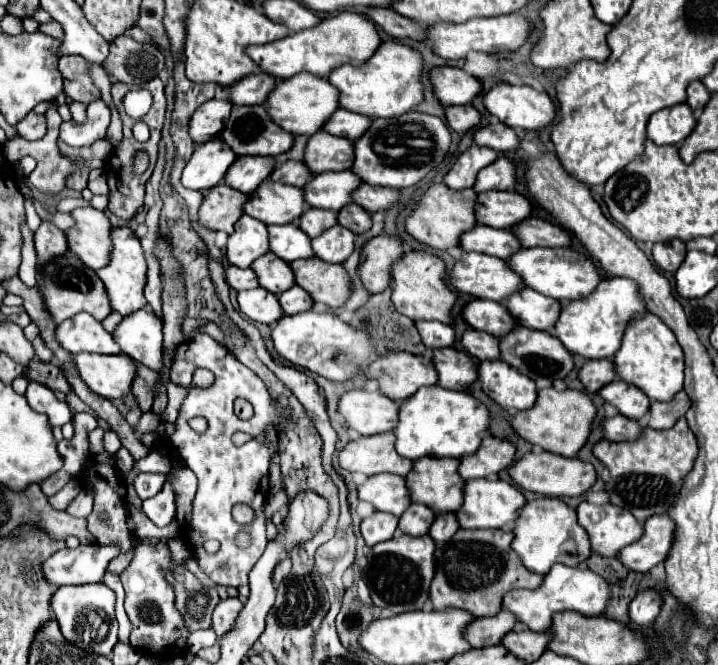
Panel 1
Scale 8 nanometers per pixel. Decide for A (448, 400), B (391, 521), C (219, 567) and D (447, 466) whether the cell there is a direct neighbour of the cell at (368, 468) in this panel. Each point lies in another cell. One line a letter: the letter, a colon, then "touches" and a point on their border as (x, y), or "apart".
A: touches (397, 452)
B: apart
C: apart
D: touches (410, 469)

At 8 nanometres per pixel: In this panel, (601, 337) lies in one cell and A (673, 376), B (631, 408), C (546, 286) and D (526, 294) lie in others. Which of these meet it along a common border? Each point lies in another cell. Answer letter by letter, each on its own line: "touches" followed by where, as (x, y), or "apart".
A: touches (624, 333)
B: apart
C: touches (585, 296)
D: touches (558, 317)

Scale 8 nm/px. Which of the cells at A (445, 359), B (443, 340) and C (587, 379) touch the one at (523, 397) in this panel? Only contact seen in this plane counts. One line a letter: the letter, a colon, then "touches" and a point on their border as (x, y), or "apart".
A: touches (477, 371)
B: apart
C: apart

